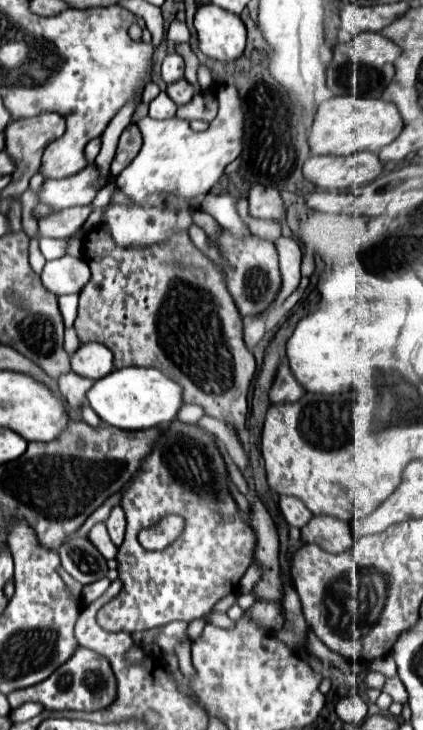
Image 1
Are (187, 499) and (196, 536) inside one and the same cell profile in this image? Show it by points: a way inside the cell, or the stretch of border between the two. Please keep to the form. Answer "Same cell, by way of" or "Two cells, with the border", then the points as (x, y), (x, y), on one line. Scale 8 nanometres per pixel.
Same cell, by way of (211, 521)

